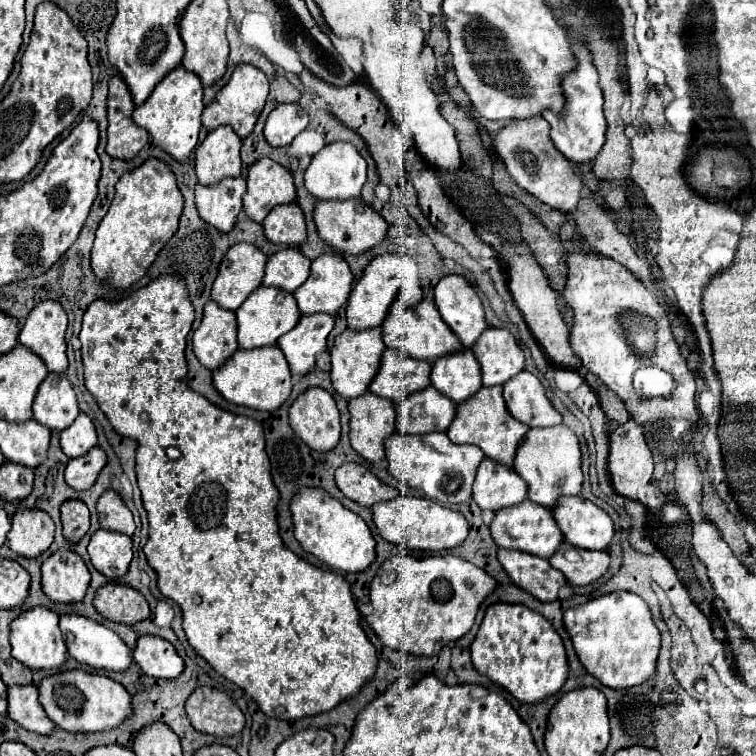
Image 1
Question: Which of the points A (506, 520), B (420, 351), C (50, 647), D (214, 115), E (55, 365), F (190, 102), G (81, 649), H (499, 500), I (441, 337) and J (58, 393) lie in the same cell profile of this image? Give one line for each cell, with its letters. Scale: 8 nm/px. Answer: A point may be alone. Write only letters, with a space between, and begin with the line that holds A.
A
B I
C
D
E
F
G
H
J

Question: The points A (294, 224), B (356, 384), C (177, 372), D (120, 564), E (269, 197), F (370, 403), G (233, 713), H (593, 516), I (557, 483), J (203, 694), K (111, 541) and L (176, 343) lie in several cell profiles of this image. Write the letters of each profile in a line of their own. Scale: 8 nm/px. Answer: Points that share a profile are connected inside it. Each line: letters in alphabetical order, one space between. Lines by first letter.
A
B
C L
D K
E
F
G J
H
I

